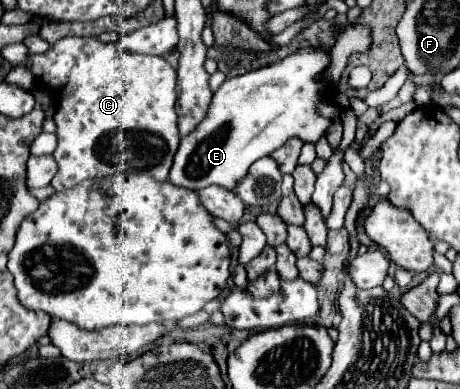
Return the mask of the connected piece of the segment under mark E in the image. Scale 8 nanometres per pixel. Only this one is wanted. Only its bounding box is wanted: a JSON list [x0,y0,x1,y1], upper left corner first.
[169,45,332,189]

